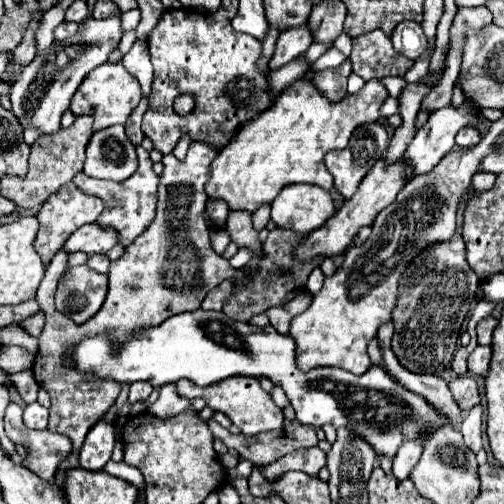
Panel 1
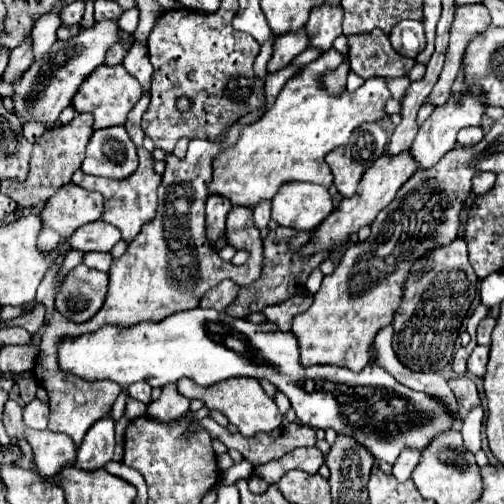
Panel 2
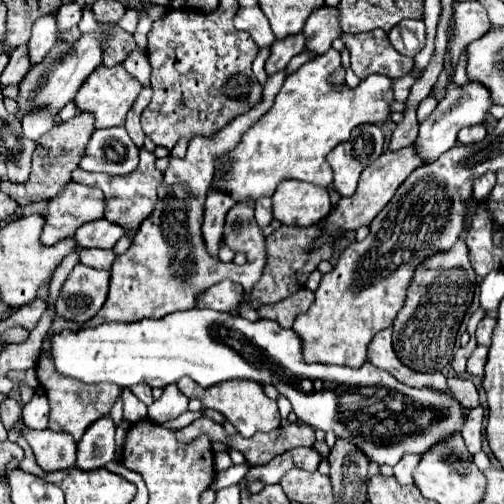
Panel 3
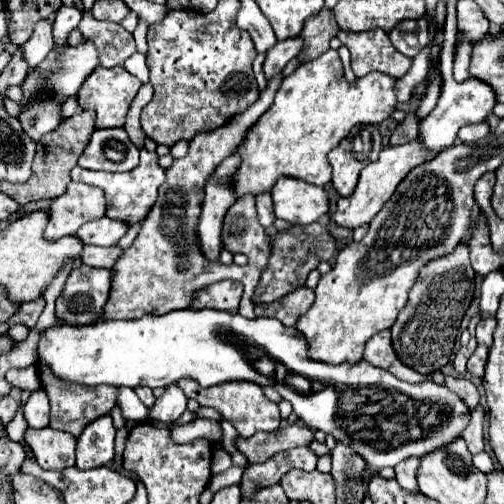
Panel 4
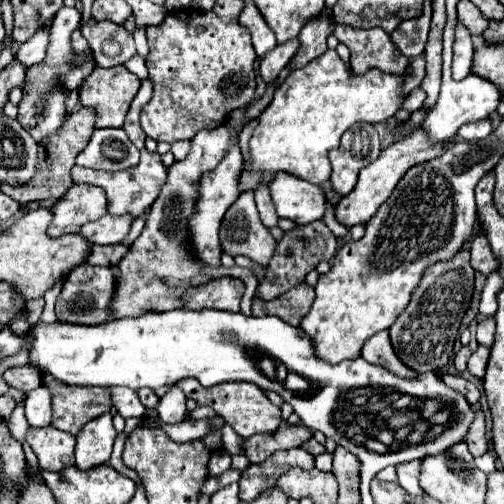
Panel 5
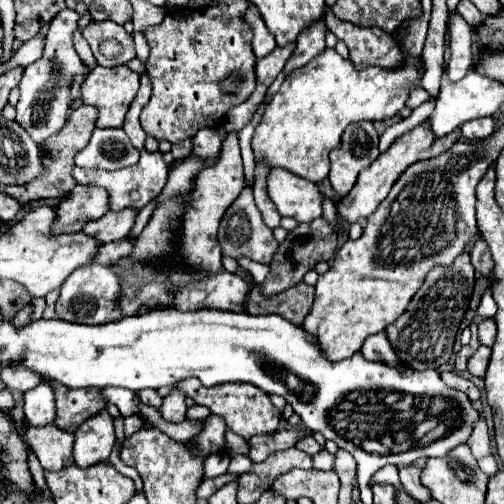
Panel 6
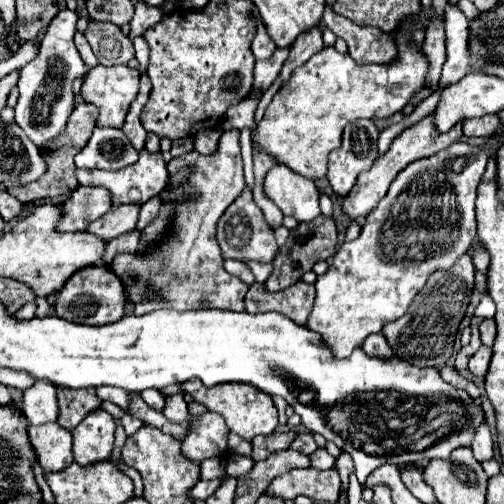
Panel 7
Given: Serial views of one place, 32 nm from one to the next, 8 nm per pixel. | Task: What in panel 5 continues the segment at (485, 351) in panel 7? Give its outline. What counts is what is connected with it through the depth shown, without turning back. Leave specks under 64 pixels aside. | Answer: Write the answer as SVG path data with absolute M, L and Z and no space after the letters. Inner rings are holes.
M478 346L478 350L468 360L468 372L476 378L484 378L484 372L488 366L488 356L490 356L490 348Z

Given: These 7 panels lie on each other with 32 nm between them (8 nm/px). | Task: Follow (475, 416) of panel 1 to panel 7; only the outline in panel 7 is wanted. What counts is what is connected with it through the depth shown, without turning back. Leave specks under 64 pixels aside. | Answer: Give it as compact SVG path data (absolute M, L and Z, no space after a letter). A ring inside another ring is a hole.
M482 424L476 430L474 442L472 442L472 452L474 452L474 458L478 462L494 458L494 440L492 440L492 434L490 434L490 430L488 430L486 424Z

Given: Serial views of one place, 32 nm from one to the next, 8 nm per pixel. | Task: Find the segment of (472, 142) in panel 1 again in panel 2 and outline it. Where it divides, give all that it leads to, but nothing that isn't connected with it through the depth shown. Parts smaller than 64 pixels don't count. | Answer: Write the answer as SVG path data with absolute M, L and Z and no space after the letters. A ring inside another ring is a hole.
M468 126L458 132L458 144L460 146L474 146L484 138L484 130L480 126Z

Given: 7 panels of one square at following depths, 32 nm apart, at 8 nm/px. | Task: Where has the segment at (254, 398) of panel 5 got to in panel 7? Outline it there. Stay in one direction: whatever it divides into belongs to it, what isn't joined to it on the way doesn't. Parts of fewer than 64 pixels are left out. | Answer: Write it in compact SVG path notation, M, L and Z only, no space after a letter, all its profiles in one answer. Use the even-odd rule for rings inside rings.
M192 378L184 384L180 384L184 392L188 392L196 402L202 402L208 410L214 410L224 416L226 426L230 428L232 434L242 436L244 440L252 442L254 436L258 434L272 434L274 428L278 426L278 410L272 402L272 398L258 388L252 388L250 384L218 384L216 388L206 388L200 384L200 380Z

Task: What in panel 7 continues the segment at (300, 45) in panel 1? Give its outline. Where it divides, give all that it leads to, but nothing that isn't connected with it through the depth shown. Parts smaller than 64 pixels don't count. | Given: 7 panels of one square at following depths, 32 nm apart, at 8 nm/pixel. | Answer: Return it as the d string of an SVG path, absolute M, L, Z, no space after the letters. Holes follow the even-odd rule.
M278 48L270 60L256 62L254 86L252 86L252 92L248 94L248 98L254 96L254 94L262 94L270 88L270 84L276 80L276 76L278 76L286 58L288 58L288 48Z

